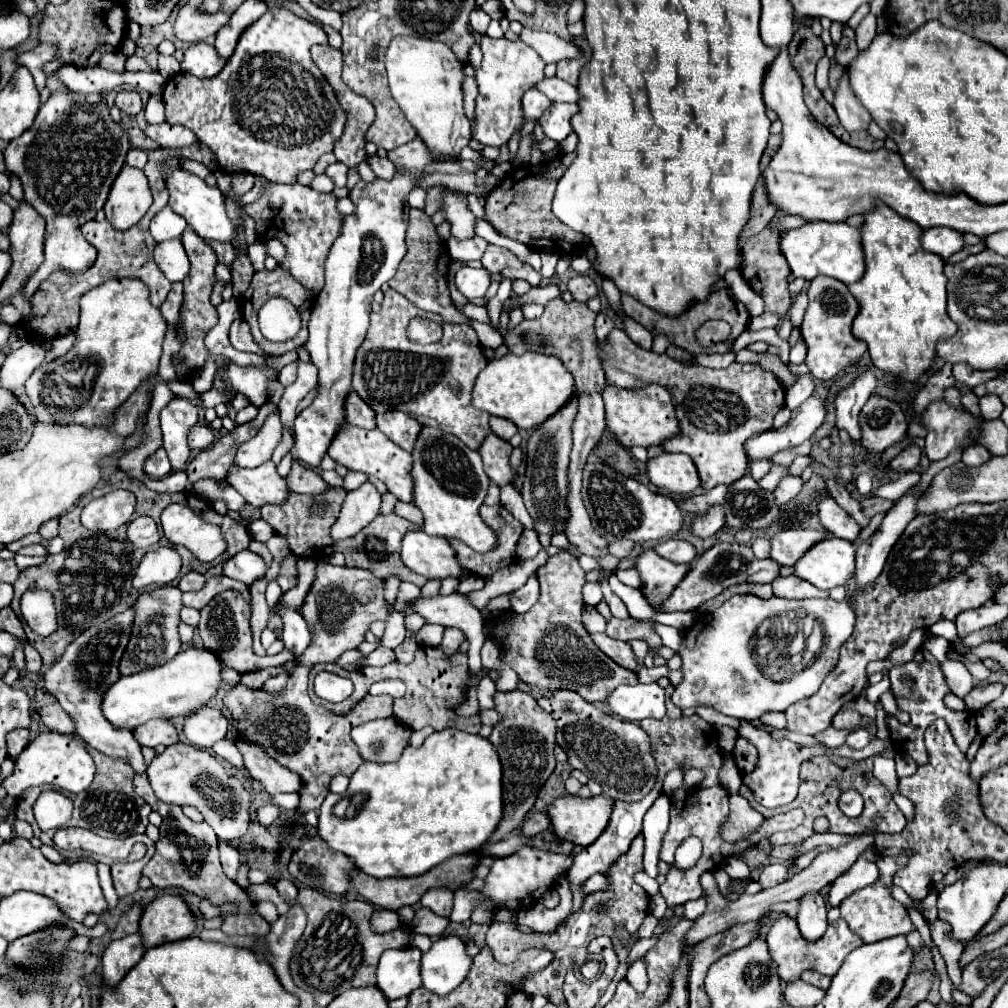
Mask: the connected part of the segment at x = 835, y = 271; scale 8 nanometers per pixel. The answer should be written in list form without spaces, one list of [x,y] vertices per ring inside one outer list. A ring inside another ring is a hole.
[[[807,222],[799,228],[783,232],[779,238],[779,248],[795,278],[813,280],[815,276],[831,276],[851,284],[865,272],[859,228],[851,228],[845,222]]]

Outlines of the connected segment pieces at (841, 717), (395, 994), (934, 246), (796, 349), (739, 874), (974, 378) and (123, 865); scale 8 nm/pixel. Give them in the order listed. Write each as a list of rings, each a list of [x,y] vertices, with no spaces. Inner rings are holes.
[[[839,712],[833,718],[833,728],[837,728],[837,730],[859,730],[861,718],[863,716],[859,712]]]
[[[419,948],[387,950],[377,966],[377,988],[381,988],[387,1000],[407,996],[421,986],[419,976]]]
[[[929,228],[923,232],[921,236],[921,244],[927,252],[933,252],[933,254],[939,254],[943,256],[945,260],[959,252],[961,248],[965,248],[965,240],[963,240],[963,234],[953,230],[953,228]]]
[[[799,340],[793,348],[791,348],[791,364],[803,364],[807,356],[807,346],[803,340]]]
[[[735,856],[727,858],[721,866],[723,866],[723,870],[725,870],[731,878],[749,878],[749,876],[751,876],[751,870],[747,868],[747,864],[745,864],[743,860],[735,858]]]
[[[957,364],[953,366],[953,376],[957,382],[967,384],[969,388],[975,388],[977,384],[983,384],[991,378],[995,378],[999,372],[985,372],[985,370],[973,370],[967,364]]]
[[[141,834],[139,838],[141,838],[141,842],[147,846],[147,854],[145,854],[141,860],[137,860],[137,862],[117,862],[117,864],[111,864],[113,886],[115,886],[119,898],[129,896],[129,894],[133,894],[133,892],[139,888],[139,878],[141,878],[143,866],[147,864],[147,860],[149,860],[149,858],[153,856],[153,852],[155,852],[153,840],[149,840],[145,834]]]

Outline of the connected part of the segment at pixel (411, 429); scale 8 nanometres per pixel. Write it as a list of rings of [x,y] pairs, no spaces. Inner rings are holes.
[[[383,412],[377,414],[377,428],[395,444],[405,448],[407,452],[413,450],[413,440],[421,430],[421,424],[407,416],[405,412]]]

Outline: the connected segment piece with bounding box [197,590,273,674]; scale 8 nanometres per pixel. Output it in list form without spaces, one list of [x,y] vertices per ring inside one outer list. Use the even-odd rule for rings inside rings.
[[[225,590],[219,596],[215,596],[205,608],[201,608],[201,620],[197,626],[199,634],[203,638],[203,646],[221,652],[227,666],[235,668],[241,674],[273,666],[269,656],[261,658],[261,656],[255,656],[255,652],[251,650],[249,616],[251,616],[251,604],[243,598],[243,594],[237,590]]]

